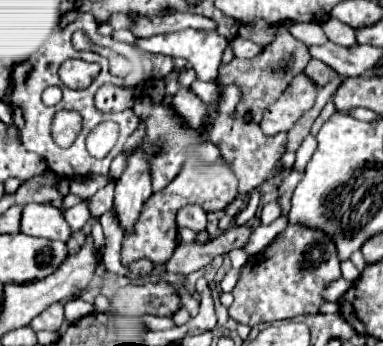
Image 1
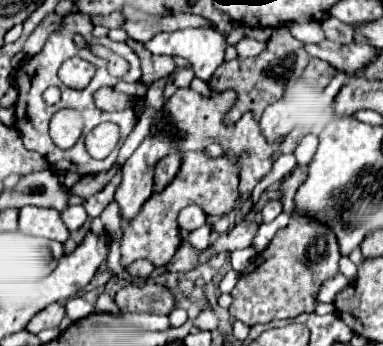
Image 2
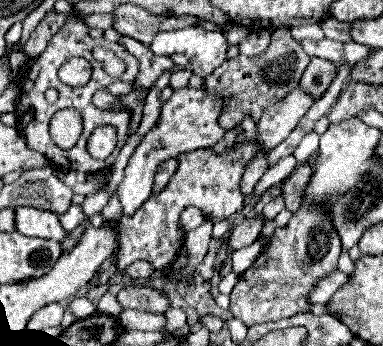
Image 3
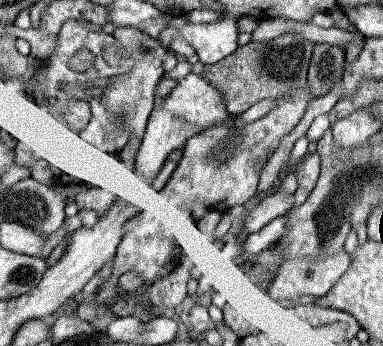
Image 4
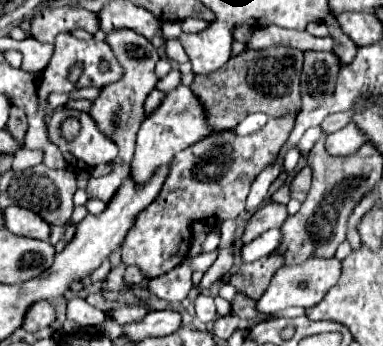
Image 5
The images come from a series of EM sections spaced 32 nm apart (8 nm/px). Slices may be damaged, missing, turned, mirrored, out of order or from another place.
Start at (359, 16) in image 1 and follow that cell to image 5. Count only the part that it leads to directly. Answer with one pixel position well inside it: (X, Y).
(350, 0)

